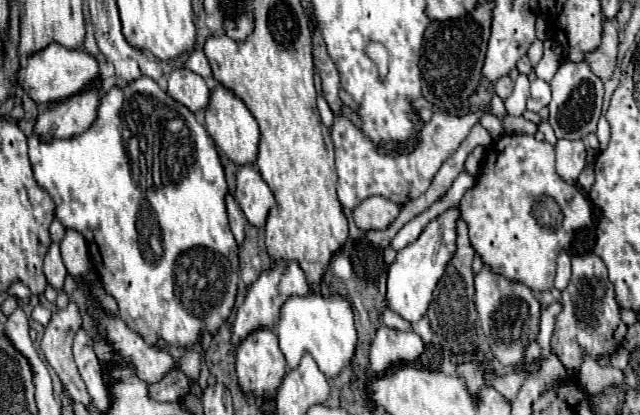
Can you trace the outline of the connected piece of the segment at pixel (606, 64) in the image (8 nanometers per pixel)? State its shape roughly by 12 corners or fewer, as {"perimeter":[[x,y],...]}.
{"perimeter":[[604,21],[602,43],[586,55],[596,77],[608,81],[616,69],[618,31]]}

